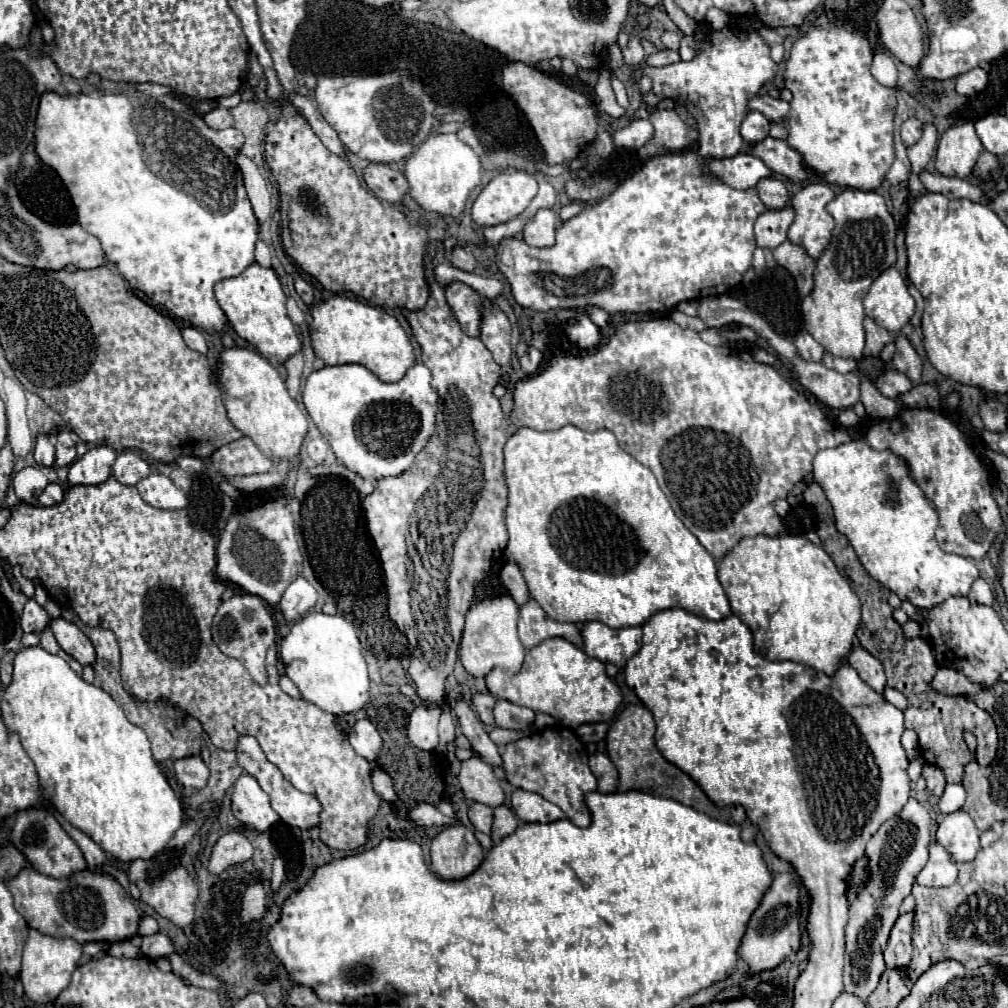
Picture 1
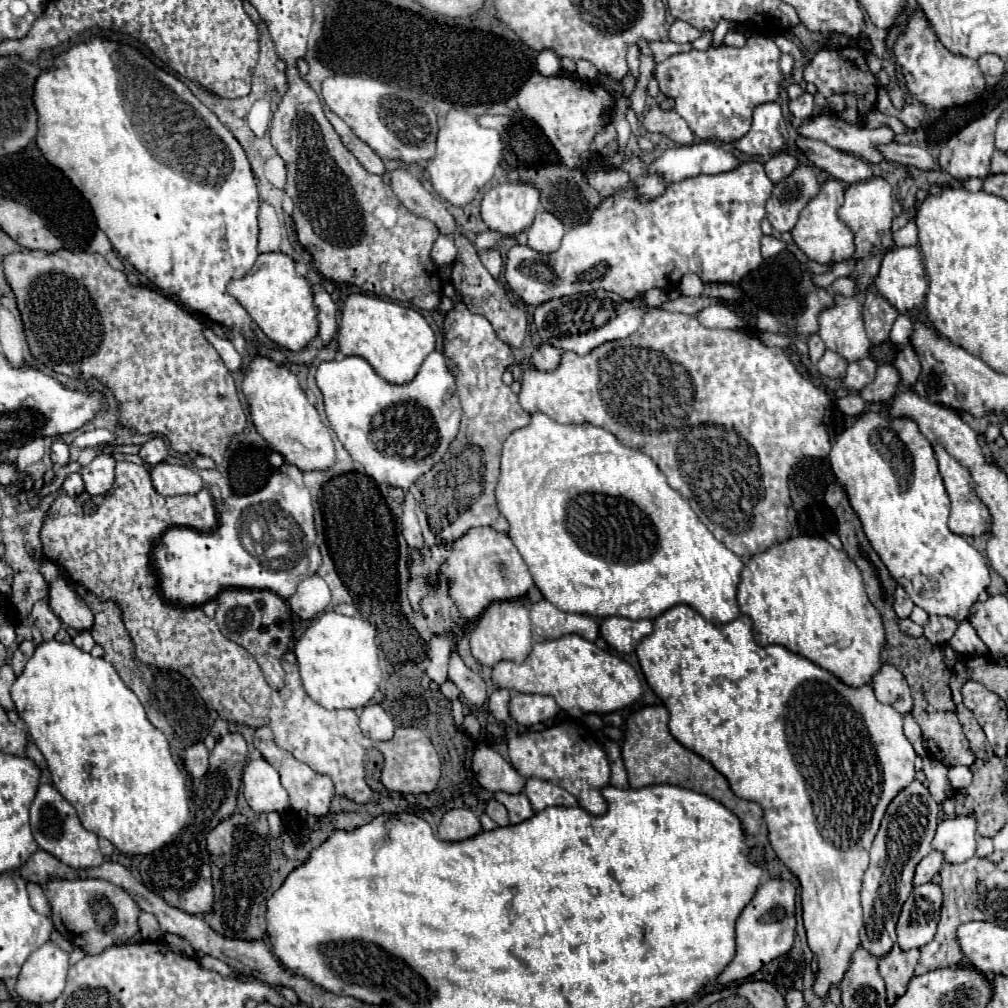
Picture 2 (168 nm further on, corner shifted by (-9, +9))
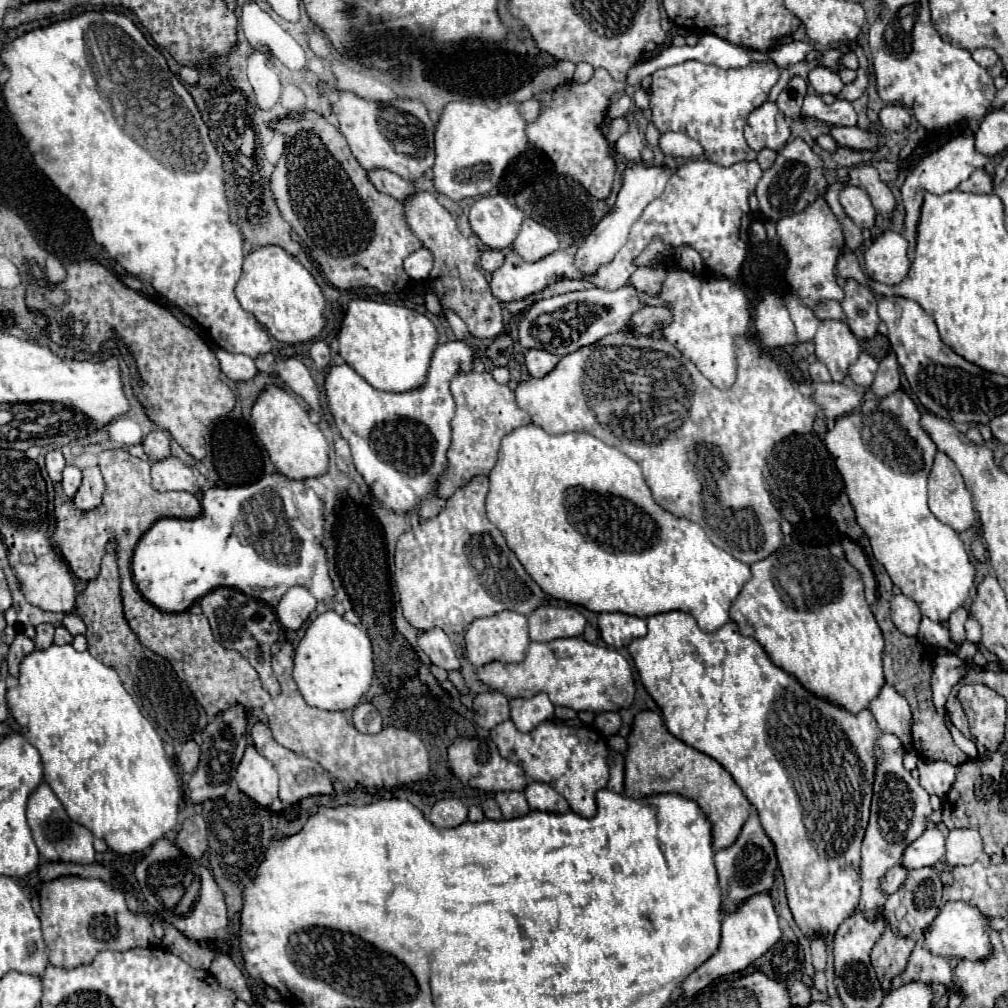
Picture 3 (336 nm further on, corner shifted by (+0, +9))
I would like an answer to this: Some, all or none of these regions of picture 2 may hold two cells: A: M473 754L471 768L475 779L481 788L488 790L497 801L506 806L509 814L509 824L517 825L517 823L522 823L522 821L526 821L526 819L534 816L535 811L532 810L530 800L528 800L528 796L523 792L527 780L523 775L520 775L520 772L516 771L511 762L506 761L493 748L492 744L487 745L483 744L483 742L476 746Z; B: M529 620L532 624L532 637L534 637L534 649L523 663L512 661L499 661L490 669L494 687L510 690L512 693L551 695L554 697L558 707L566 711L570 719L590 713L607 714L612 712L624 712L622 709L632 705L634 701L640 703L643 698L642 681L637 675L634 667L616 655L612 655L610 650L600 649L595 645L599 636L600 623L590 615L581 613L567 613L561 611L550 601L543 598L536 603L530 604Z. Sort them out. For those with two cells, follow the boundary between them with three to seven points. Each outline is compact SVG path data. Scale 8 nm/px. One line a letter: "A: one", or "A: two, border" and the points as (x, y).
A: two, border (522, 792), (497, 791), (493, 795)
B: two, border (535, 642), (550, 640), (572, 633), (579, 634), (593, 642)

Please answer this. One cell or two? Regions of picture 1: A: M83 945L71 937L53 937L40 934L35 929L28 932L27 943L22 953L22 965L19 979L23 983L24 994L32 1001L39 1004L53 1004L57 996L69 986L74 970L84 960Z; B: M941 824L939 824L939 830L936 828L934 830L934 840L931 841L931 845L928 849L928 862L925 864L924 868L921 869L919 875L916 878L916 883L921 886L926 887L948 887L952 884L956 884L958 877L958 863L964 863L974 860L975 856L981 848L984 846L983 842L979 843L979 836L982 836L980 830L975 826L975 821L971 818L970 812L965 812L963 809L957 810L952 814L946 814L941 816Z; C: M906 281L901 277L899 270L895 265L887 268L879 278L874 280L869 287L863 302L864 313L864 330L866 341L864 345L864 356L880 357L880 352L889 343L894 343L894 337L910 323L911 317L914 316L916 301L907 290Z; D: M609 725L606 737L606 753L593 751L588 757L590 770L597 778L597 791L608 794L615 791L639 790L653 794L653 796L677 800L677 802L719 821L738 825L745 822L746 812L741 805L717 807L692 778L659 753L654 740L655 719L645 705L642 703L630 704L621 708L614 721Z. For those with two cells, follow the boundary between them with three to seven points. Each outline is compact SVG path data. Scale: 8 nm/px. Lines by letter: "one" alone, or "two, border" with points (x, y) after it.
A: one
B: two, border (934, 840), (938, 841), (957, 863)
C: two, border (866, 317), (870, 317), (880, 327), (886, 329), (894, 336)
D: two, border (606, 753), (617, 773), (616, 790)

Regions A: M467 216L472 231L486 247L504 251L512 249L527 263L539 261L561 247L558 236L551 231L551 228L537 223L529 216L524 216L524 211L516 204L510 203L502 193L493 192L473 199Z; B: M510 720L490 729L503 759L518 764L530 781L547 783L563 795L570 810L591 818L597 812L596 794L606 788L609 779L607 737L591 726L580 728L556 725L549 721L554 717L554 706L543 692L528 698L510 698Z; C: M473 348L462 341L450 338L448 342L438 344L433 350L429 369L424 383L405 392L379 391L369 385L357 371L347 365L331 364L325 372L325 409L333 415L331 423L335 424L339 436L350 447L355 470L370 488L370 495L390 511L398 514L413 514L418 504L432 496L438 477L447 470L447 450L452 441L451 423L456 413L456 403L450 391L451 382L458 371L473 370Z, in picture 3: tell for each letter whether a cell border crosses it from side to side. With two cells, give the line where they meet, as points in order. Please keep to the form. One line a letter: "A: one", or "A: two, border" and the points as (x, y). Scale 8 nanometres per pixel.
A: two, border (524, 216), (519, 232), (511, 243), (511, 248)
B: two, border (510, 719), (523, 732), (548, 720)
C: one

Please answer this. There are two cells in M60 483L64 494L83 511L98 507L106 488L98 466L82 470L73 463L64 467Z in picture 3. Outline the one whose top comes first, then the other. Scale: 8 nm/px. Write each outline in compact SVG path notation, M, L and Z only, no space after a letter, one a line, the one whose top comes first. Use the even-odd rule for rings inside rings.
M73 463L70 465L66 464L62 471L61 487L64 494L72 499L77 494L79 486L82 483L82 469L75 466Z
M98 466L84 468L81 486L72 501L79 510L91 510L101 503L105 488L102 472Z

